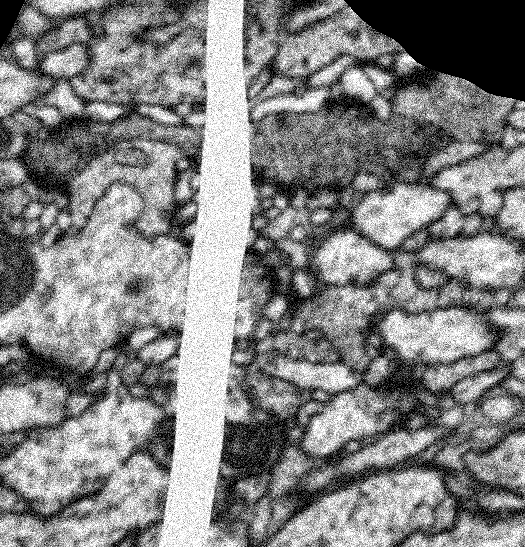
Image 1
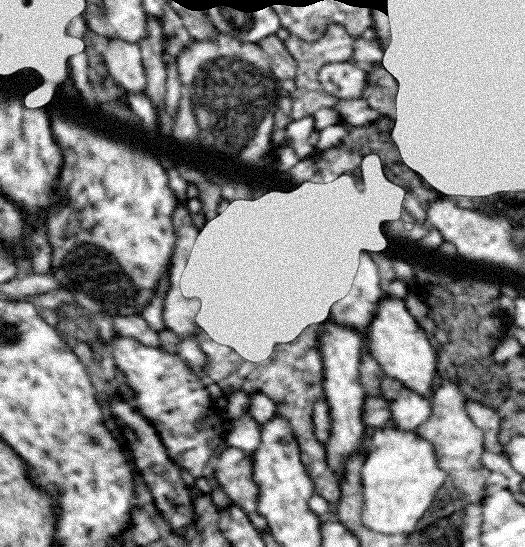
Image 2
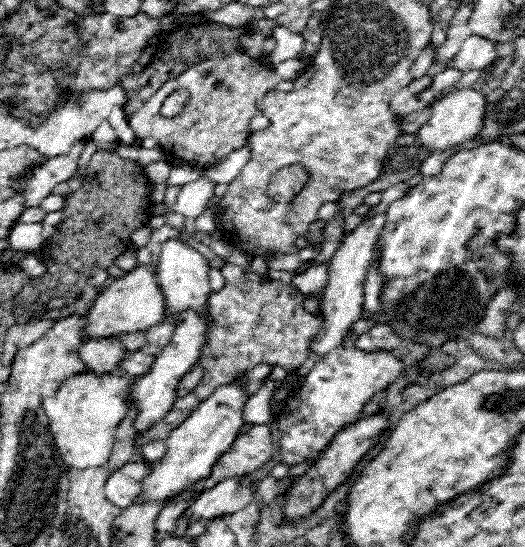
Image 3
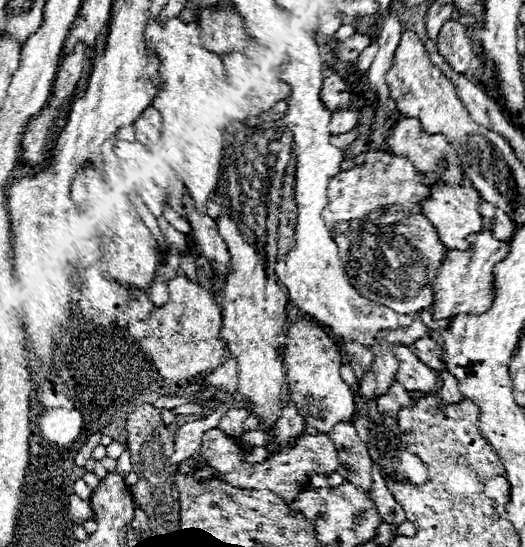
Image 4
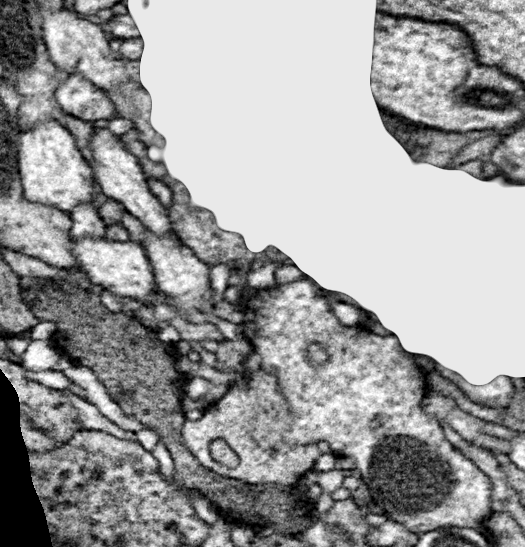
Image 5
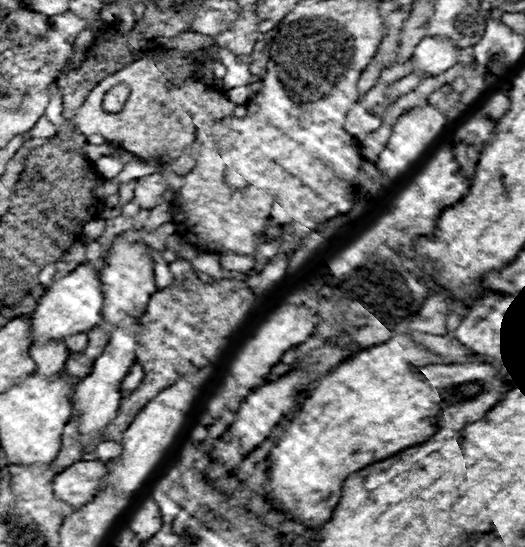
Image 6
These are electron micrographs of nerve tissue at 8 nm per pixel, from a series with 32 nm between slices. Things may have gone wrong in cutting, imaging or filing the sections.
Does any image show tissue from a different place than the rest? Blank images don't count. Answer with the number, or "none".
4

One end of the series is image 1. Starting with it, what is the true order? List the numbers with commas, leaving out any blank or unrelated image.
1, 5, 6, 3, 2

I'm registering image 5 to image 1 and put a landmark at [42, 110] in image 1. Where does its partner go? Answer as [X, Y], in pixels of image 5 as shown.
[242, 546]

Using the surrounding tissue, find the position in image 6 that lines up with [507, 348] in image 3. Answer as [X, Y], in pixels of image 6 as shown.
[450, 344]

